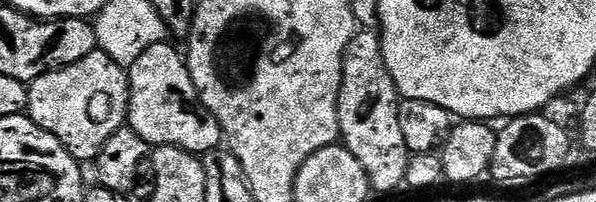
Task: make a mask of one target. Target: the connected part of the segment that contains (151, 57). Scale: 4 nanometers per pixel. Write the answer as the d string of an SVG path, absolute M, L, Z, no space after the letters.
M170 41L153 44L153 48L141 52L139 59L129 67L127 122L131 130L152 147L176 146L202 156L220 149L223 133L217 120L203 109L184 55L180 51L178 54L171 45Z

